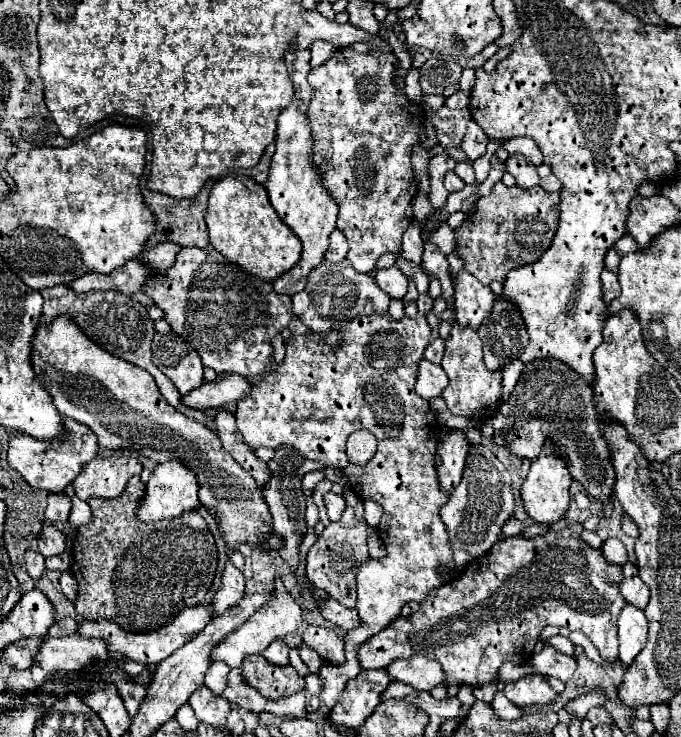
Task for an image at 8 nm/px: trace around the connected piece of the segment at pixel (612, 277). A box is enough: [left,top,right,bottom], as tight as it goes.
[600,270,620,304]

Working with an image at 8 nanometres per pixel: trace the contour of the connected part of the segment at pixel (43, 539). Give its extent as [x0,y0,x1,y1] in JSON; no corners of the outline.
[38,528,66,558]

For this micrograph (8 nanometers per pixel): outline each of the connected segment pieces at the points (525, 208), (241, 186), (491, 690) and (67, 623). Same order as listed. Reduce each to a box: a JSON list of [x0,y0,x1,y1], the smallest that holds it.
[[456,182,560,284],[206,174,302,282],[472,682,498,702],[48,618,78,638]]

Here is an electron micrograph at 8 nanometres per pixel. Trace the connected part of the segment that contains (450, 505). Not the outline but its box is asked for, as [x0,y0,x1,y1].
[440,444,514,556]

